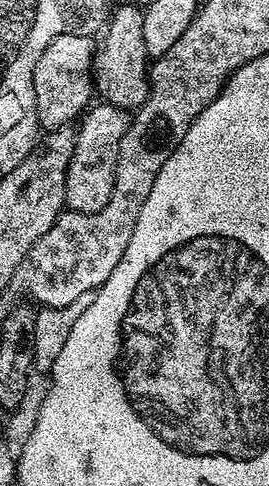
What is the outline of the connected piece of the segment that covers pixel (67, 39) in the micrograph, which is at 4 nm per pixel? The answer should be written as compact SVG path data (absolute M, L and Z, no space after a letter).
M64 34L55 37L35 61L35 109L42 132L48 133L76 124L95 99L93 53L95 43L87 35Z

